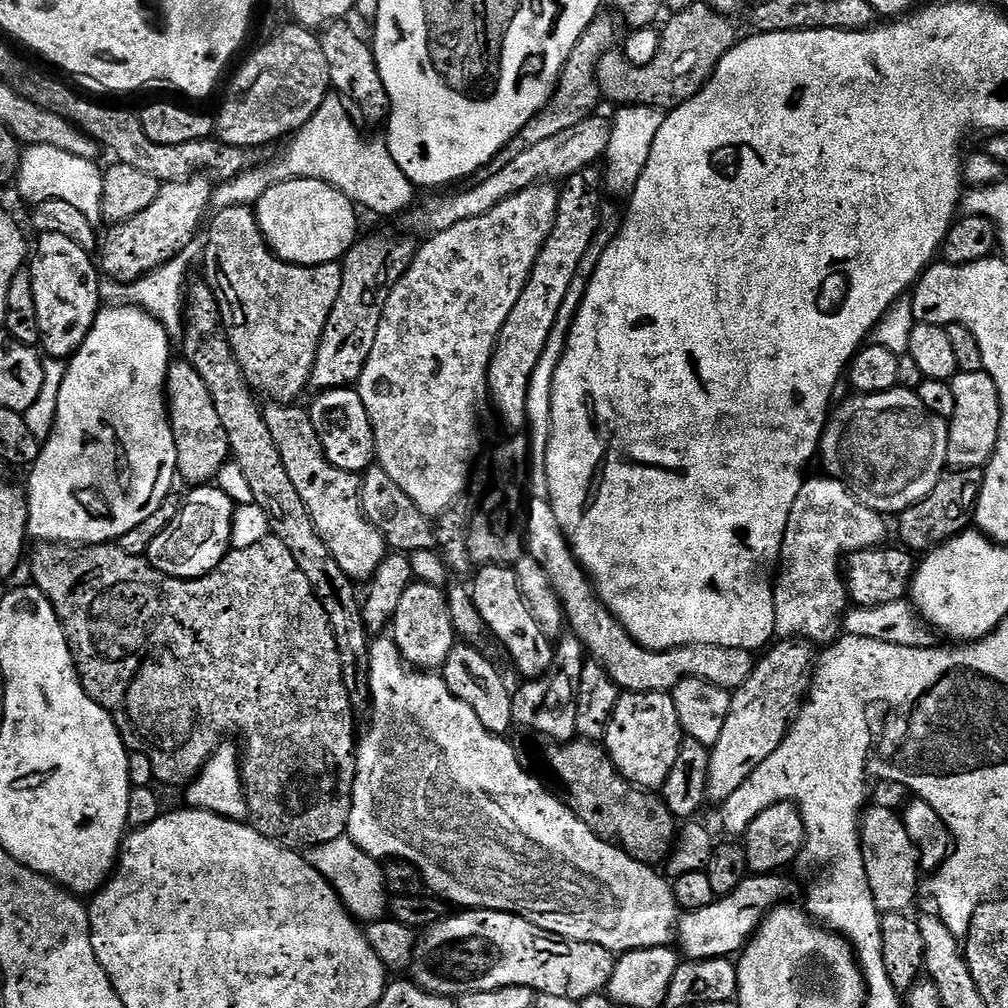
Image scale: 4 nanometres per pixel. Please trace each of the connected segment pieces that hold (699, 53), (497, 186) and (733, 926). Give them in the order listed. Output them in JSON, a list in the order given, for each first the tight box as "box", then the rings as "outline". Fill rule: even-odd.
[{"box":[596,2,738,110],"outline":[[[693,2],[686,10],[673,13],[661,29],[658,54],[641,68],[634,66],[623,51],[606,53],[596,69],[601,93],[607,99],[609,96],[616,106],[644,105],[661,110],[674,109],[698,95],[723,56],[738,42],[735,26],[721,12],[715,12],[708,4]]]},{"box":[398,114,611,236],"outline":[[[593,114],[584,119],[577,126],[571,127],[565,133],[559,133],[547,141],[538,142],[525,153],[520,154],[509,165],[492,176],[483,177],[483,181],[454,196],[436,198],[426,203],[422,208],[412,208],[403,213],[398,223],[405,229],[405,233],[421,236],[435,234],[456,225],[458,222],[469,221],[489,210],[505,198],[526,189],[532,184],[544,181],[558,182],[573,176],[578,170],[595,165],[598,158],[602,158],[607,150],[611,134],[611,121],[600,114]]]},{"box":[678,874,792,960],"outline":[[[748,874],[741,880],[740,885],[728,896],[721,896],[712,901],[710,906],[702,906],[702,910],[684,912],[678,920],[678,944],[679,951],[690,960],[709,960],[710,958],[732,958],[743,949],[756,934],[764,917],[769,911],[781,903],[783,896],[792,892],[792,884],[784,877],[784,874]]]}]

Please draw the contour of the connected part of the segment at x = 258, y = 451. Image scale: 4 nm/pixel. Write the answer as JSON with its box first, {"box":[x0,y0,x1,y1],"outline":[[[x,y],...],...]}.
{"box":[183,279,370,710],"outline":[[[193,279],[184,290],[183,359],[187,360],[188,365],[194,370],[198,370],[202,382],[206,382],[210,390],[214,410],[218,410],[218,418],[222,418],[222,426],[226,430],[228,451],[234,464],[236,460],[236,468],[240,471],[249,494],[252,495],[249,496],[251,503],[257,504],[265,511],[269,520],[269,533],[276,536],[278,542],[286,546],[286,550],[290,550],[294,562],[298,562],[298,570],[306,574],[310,590],[314,590],[322,610],[326,610],[334,642],[338,642],[338,658],[342,658],[342,678],[345,679],[348,697],[353,708],[360,710],[360,707],[363,704],[365,707],[370,700],[370,631],[364,623],[361,597],[356,597],[357,585],[344,573],[342,566],[334,562],[326,542],[322,542],[310,518],[310,510],[306,510],[306,502],[302,502],[294,482],[290,482],[290,474],[286,474],[286,466],[282,466],[282,454],[278,454],[278,446],[274,446],[274,434],[270,434],[264,421],[261,401],[255,400],[257,397],[254,395],[254,389],[240,369],[234,350],[230,346],[228,332],[223,326],[220,304],[216,300],[216,291],[208,285],[207,279],[199,279]]]}

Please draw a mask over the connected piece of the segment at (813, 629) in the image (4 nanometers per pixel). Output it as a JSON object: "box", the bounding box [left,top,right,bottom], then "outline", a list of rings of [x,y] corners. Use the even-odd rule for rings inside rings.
{"box":[772,474,885,646],"outline":[[[827,474],[809,475],[805,479],[802,490],[798,490],[798,498],[794,498],[794,506],[786,522],[778,571],[774,576],[772,593],[777,637],[799,638],[813,645],[827,646],[841,635],[842,614],[850,607],[848,586],[842,579],[842,561],[853,552],[881,547],[885,543],[884,520],[885,517],[881,513],[862,506],[862,502],[856,500],[856,495],[841,480],[835,480],[833,476]]]}

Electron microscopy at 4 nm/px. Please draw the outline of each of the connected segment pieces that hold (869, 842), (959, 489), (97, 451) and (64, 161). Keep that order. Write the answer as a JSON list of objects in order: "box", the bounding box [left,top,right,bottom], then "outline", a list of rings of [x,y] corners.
[{"box":[860,807,922,913],"outline":[[[869,807],[863,813],[860,822],[860,848],[864,851],[866,878],[870,882],[870,890],[874,894],[874,902],[881,913],[908,912],[916,900],[916,887],[922,884],[920,860],[916,857],[914,842],[910,842],[910,834],[906,834],[903,815],[890,808]]]},{"box":[899,468,984,554],"outline":[[[961,468],[946,470],[938,478],[934,490],[926,494],[914,506],[899,513],[900,540],[905,549],[916,554],[924,554],[950,538],[960,535],[973,523],[976,503],[980,497],[980,487],[984,481],[983,468]]]},{"box":[28,302,178,544],"outline":[[[116,302],[111,306],[101,307],[96,313],[96,320],[92,324],[90,334],[82,342],[82,346],[67,361],[65,377],[58,391],[57,418],[53,430],[47,440],[43,441],[38,458],[30,465],[28,476],[28,535],[33,541],[50,544],[110,544],[119,541],[121,536],[129,530],[134,530],[141,522],[146,522],[162,502],[173,495],[172,483],[177,483],[178,450],[174,446],[172,422],[168,419],[168,401],[166,399],[166,385],[168,382],[168,340],[170,334],[162,325],[150,315],[145,308],[137,308],[127,302]]]},{"box":[16,144,103,225],"outline":[[[41,144],[27,145],[21,151],[20,171],[17,173],[16,187],[21,196],[35,206],[44,201],[64,201],[81,210],[90,223],[101,225],[103,169],[92,160],[78,158],[54,146]]]}]

